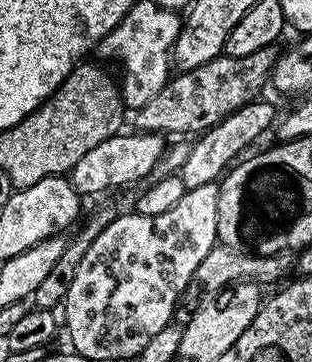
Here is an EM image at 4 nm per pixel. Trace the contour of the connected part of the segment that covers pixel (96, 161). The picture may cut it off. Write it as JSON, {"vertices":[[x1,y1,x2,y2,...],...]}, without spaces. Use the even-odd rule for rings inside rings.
{"vertices":[[121,132,105,139,76,162,70,181,79,195,98,194,108,188,132,184,153,173,166,149,166,140,157,132]]}

